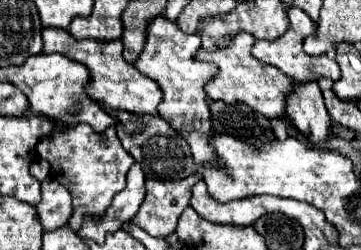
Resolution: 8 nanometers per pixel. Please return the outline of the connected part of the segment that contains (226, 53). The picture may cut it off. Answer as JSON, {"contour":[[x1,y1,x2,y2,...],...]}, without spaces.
{"contour":[[236,33,234,37,220,39,214,51,206,51,200,47,196,51,196,59,214,63,218,67,218,73,204,85,204,91,210,99,214,101,224,101,224,103,246,103,254,111,266,115,266,117,282,117,284,115,284,97,292,89,292,79,288,79,280,69,260,63,258,59,252,57,250,49,254,45,254,37,250,33]]}

